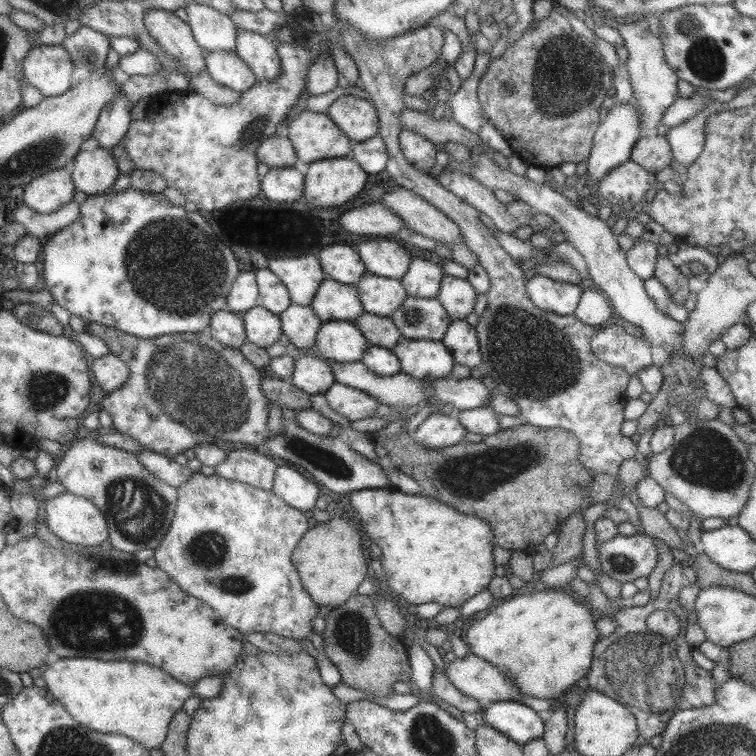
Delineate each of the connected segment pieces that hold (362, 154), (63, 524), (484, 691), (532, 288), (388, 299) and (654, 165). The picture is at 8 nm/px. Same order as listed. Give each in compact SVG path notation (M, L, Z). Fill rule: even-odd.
M378 135L355 144L351 154L351 159L355 160L367 175L383 172L389 160L385 144Z
M71 493L55 495L44 502L47 528L62 542L78 546L107 546L108 524L104 514L90 501Z
M471 652L464 658L457 658L444 666L446 677L449 682L463 695L479 702L490 701L514 701L519 698L518 688L506 676L499 672L494 664L489 664L483 659L475 657Z
M533 275L526 280L525 288L537 308L559 316L572 315L582 293L581 285L559 282L541 275Z
M367 270L354 286L363 310L377 316L389 317L407 295L400 280L377 276Z
M665 136L639 138L631 150L629 161L655 175L672 164L672 153Z

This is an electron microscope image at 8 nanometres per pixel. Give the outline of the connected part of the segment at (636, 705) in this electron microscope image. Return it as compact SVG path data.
M673 565L663 574L661 586L655 601L649 600L645 606L625 606L619 608L617 614L609 614L608 618L615 621L615 630L609 635L595 642L592 652L592 660L587 675L587 686L593 688L597 692L602 692L605 696L611 697L611 700L619 701L631 712L631 716L635 718L635 725L639 736L649 740L655 734L660 734L667 726L667 720L671 718L676 711L688 710L689 708L702 707L710 705L714 702L713 679L709 671L702 670L693 664L682 664L679 662L679 656L676 656L675 650L681 648L686 642L683 632L680 632L677 638L671 640L666 639L650 628L646 627L646 619L655 610L669 610L679 619L679 627L685 627L685 615L683 608L677 603L678 592L685 586L689 586L697 582L695 569L689 566Z

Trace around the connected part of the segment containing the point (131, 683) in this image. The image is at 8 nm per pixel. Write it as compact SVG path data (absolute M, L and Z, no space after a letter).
M65 658L40 672L46 689L58 700L75 723L103 734L121 734L147 749L159 747L165 740L170 719L181 709L183 702L194 696L192 687L175 680L165 671L147 664L133 664L125 660L93 660L93 658Z

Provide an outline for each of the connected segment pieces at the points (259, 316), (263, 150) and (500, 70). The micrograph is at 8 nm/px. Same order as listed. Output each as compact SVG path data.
M260 304L241 314L246 334L246 341L266 349L277 342L282 330L278 315L269 312Z
M274 134L259 143L255 157L257 163L269 168L293 167L297 160L293 146L285 134Z
M551 10L547 17L537 20L535 29L527 28L527 30L523 31L521 38L515 40L514 43L508 44L500 56L489 62L476 86L476 96L483 113L485 113L487 119L491 121L491 125L509 142L512 153L517 154L523 163L526 163L528 166L535 165L538 166L538 168L548 169L558 167L563 163L576 164L585 161L590 156L593 136L595 135L597 126L600 124L599 111L603 108L602 101L606 97L607 89L611 86L612 73L608 69L608 66L602 61L601 53L595 46L595 42L577 35L576 30L572 28L570 20L567 17Z

